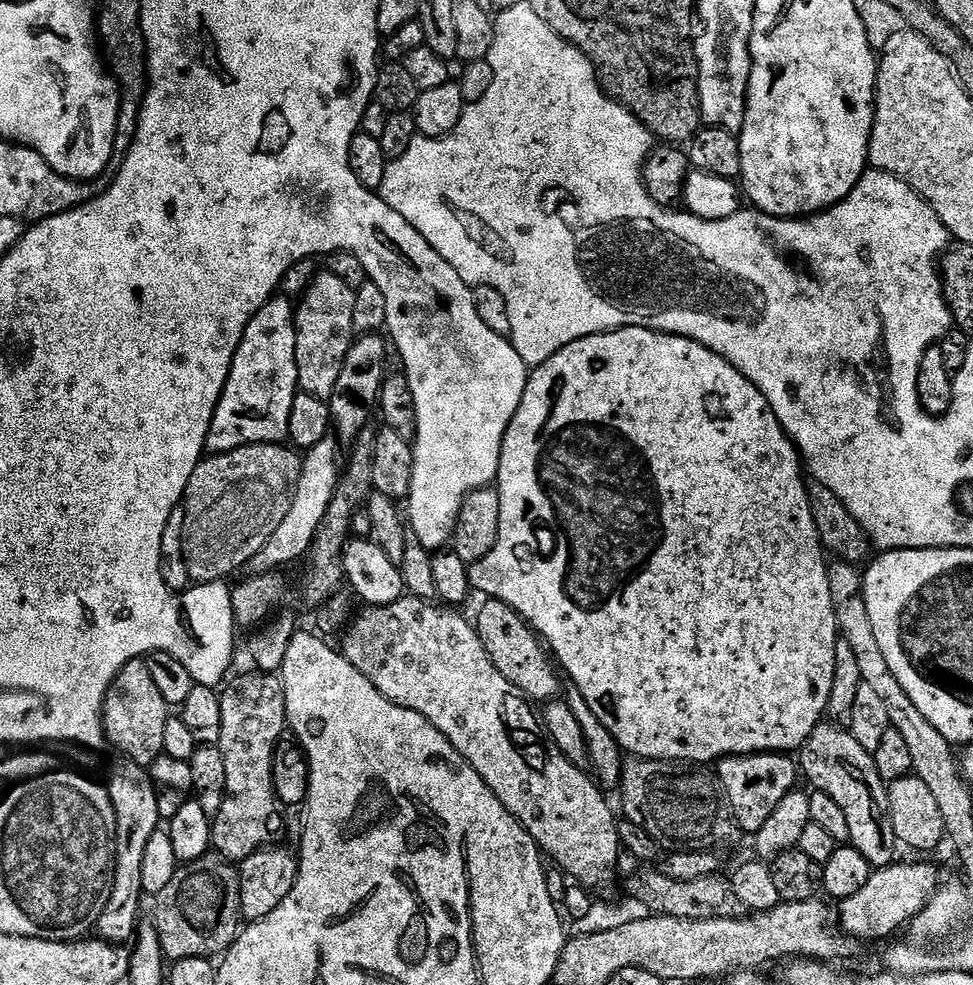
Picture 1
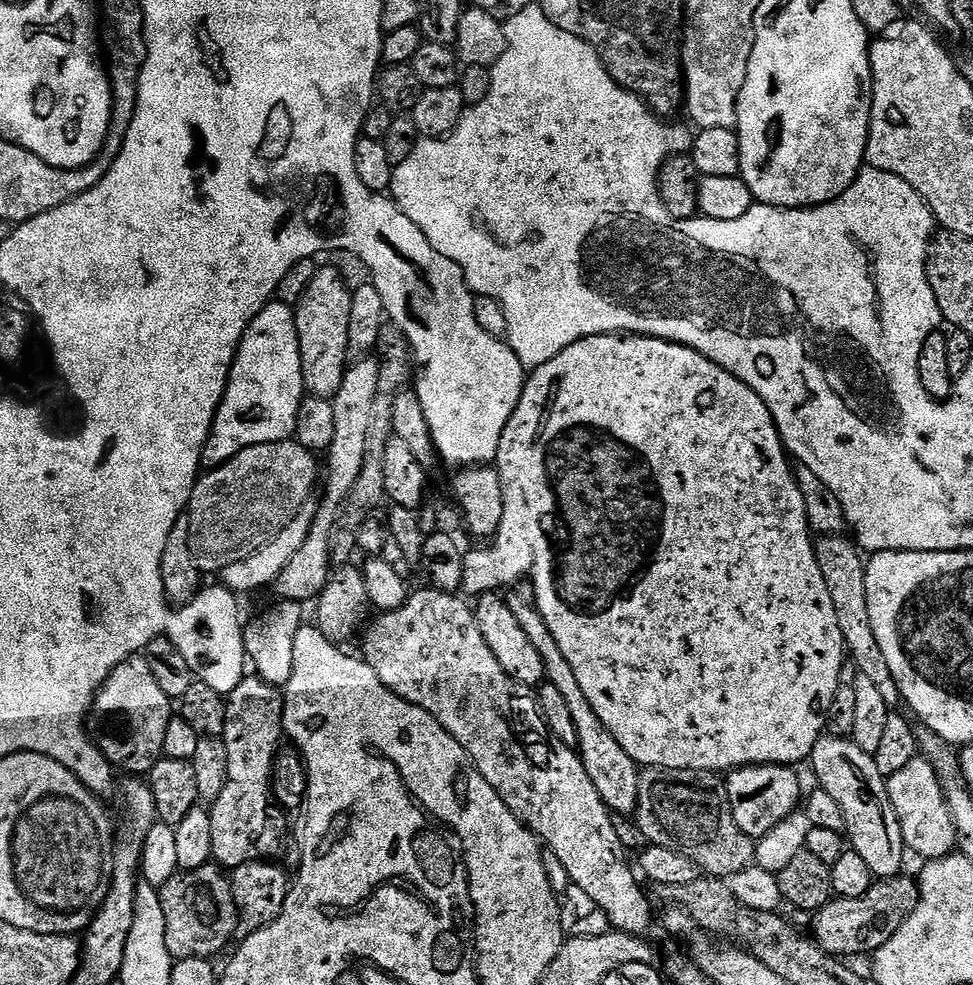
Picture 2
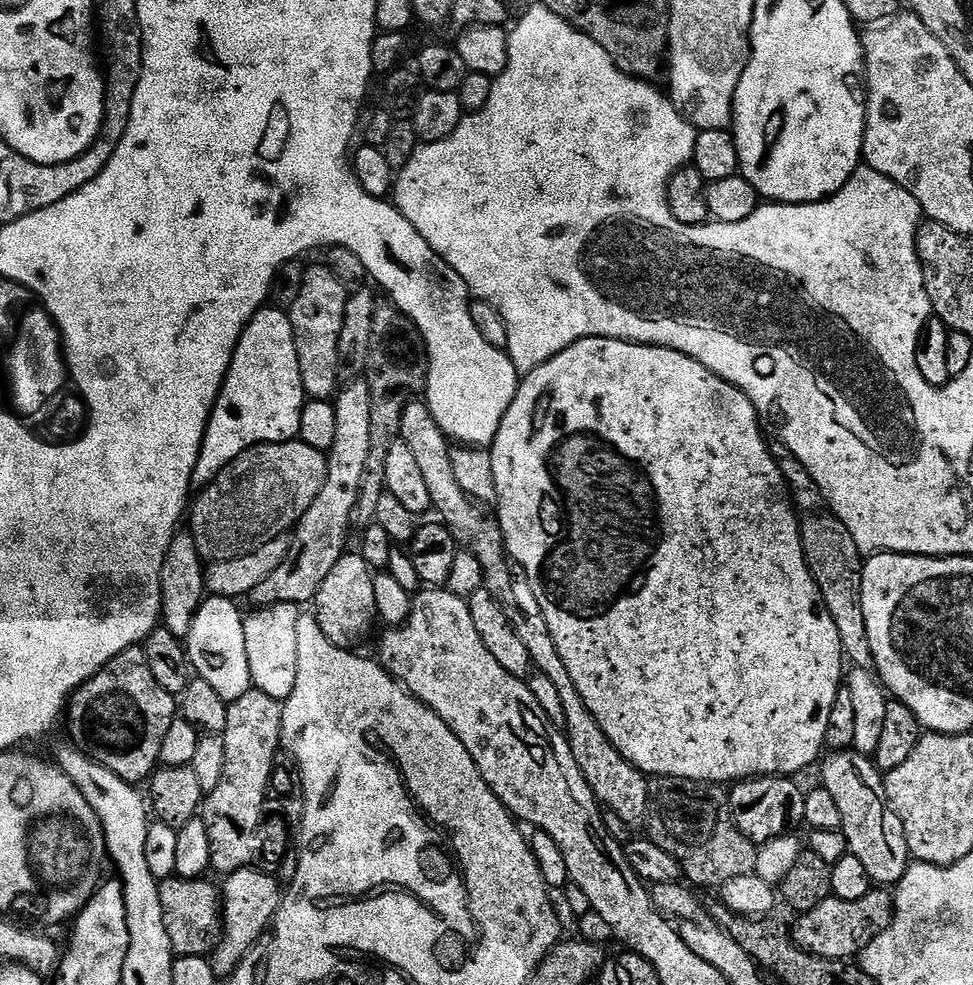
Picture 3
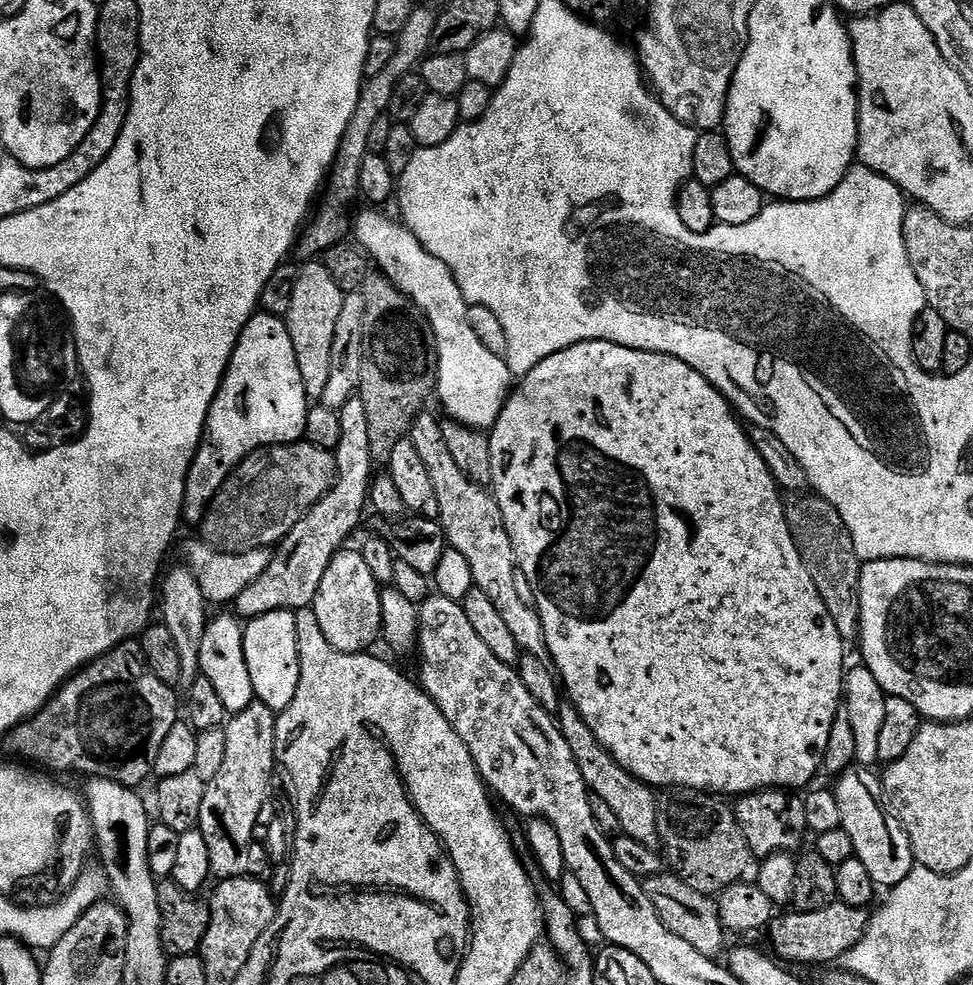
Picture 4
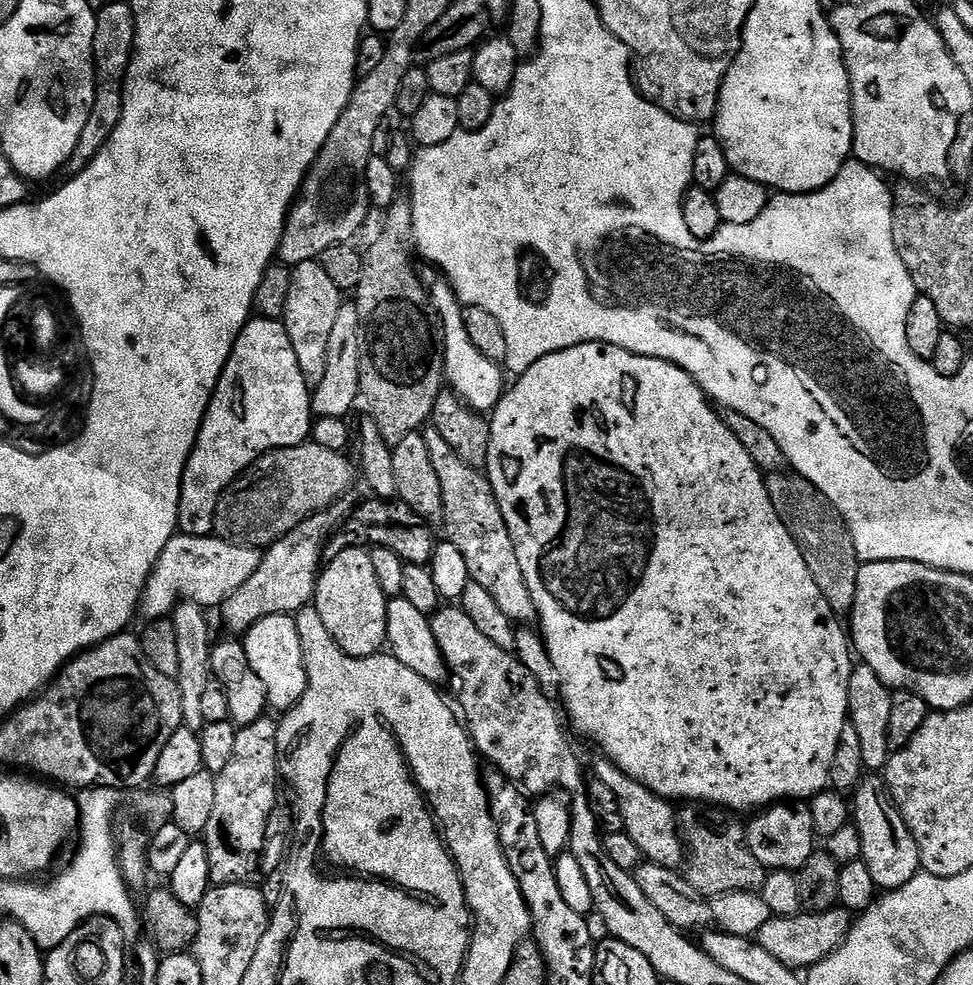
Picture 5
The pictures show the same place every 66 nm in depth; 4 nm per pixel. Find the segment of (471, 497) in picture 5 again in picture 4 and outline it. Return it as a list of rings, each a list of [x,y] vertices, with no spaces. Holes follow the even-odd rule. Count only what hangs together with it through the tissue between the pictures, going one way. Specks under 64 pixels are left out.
[[[425,410],[417,416],[407,439],[414,442],[414,450],[418,450],[426,471],[430,473],[430,482],[434,482],[434,495],[438,497],[438,519],[447,547],[458,550],[458,554],[466,558],[474,587],[482,590],[482,594],[486,594],[486,598],[494,602],[498,615],[506,621],[521,653],[551,665],[552,655],[546,646],[546,630],[542,626],[542,618],[526,596],[524,601],[524,596],[520,593],[516,551],[510,542],[510,534],[506,530],[506,522],[502,518],[502,510],[495,495],[485,485],[476,484],[466,478],[466,474],[462,474],[462,469],[454,463],[454,457],[446,447],[441,417],[431,416],[430,412]]]

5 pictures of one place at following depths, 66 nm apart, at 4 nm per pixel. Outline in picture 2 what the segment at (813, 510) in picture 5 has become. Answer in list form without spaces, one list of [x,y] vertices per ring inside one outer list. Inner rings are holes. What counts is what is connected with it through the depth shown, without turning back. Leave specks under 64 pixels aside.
[[[844,534],[820,536],[815,546],[818,570],[822,570],[826,590],[830,590],[830,602],[834,602],[834,614],[838,614],[838,630],[842,630],[844,646],[851,663],[856,665],[859,675],[870,678],[872,685],[882,693],[882,698],[886,698],[890,706],[899,705],[900,691],[894,682],[894,674],[890,674],[890,666],[886,666],[886,658],[882,658],[878,638],[874,638],[874,626],[870,626],[870,610],[866,602],[868,570],[861,549]]]

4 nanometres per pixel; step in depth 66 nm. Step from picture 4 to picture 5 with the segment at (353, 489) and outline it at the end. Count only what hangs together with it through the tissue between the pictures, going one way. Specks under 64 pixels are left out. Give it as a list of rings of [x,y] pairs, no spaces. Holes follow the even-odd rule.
[[[341,498],[327,508],[325,512],[315,512],[310,518],[306,518],[306,522],[294,526],[294,530],[290,530],[290,534],[286,534],[269,548],[263,549],[258,562],[258,570],[254,570],[254,578],[249,578],[244,585],[238,586],[238,590],[234,590],[234,594],[230,594],[230,598],[226,598],[226,602],[221,604],[218,609],[219,615],[224,615],[225,626],[232,631],[229,633],[245,634],[260,619],[269,618],[270,615],[295,614],[313,603],[316,594],[316,577],[322,571],[320,552],[322,556],[322,549],[326,542],[332,539],[337,529],[351,516],[354,504],[353,501],[350,501],[351,499]]]

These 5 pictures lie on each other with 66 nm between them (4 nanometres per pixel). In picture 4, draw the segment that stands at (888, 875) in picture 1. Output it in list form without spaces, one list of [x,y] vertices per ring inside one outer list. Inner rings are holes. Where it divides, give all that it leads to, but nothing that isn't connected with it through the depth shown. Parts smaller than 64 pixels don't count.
[[[839,902],[826,906],[822,910],[810,910],[809,912],[792,910],[789,913],[789,916],[777,915],[766,932],[766,936],[772,939],[773,950],[771,951],[789,965],[824,964],[820,966],[832,966],[835,965],[832,964],[835,960],[843,961],[848,951],[858,946],[858,942],[866,934],[870,919],[868,908],[855,908]]]

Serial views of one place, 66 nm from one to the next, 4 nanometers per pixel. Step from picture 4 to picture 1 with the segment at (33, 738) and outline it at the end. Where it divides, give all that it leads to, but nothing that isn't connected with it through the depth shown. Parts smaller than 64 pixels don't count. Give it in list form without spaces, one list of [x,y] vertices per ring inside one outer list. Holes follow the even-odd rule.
[[[147,659],[131,660],[114,678],[104,703],[104,738],[117,748],[121,757],[133,760],[135,764],[150,766],[164,755],[162,738],[170,715],[170,705],[150,674]]]

